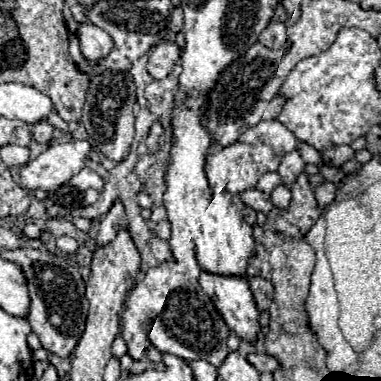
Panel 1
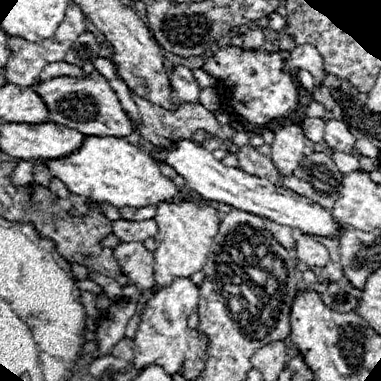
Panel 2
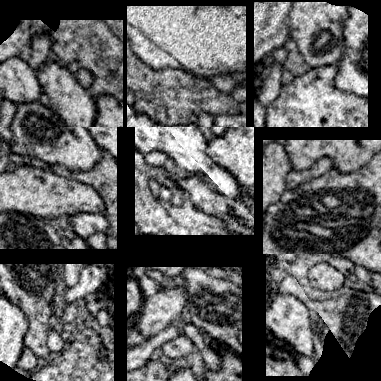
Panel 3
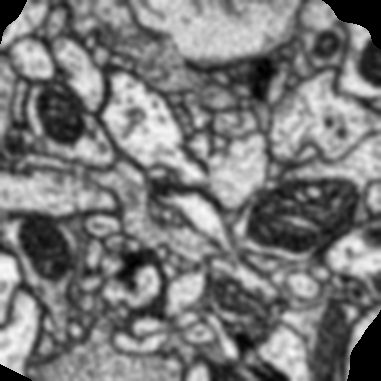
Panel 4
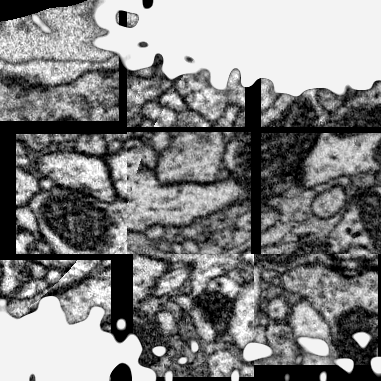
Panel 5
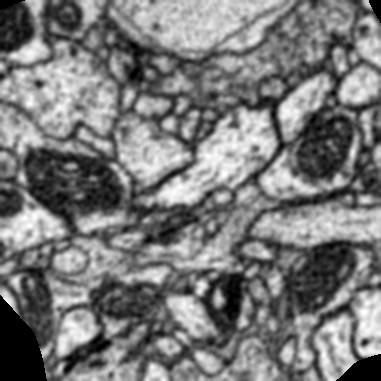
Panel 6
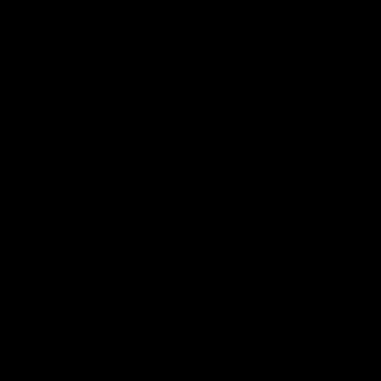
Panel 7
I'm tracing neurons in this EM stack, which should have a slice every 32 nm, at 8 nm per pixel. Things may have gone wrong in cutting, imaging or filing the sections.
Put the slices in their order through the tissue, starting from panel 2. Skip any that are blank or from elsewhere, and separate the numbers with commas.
2, 4, 3, 6, 5, 1

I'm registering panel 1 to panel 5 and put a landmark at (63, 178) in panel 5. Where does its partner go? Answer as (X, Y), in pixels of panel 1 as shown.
(234, 324)

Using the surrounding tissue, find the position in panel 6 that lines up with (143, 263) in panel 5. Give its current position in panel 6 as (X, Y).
(262, 222)

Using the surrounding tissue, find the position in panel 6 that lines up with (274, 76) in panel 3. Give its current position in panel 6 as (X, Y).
(116, 55)

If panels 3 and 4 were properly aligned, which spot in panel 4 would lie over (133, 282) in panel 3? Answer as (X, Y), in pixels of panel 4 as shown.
(153, 267)

